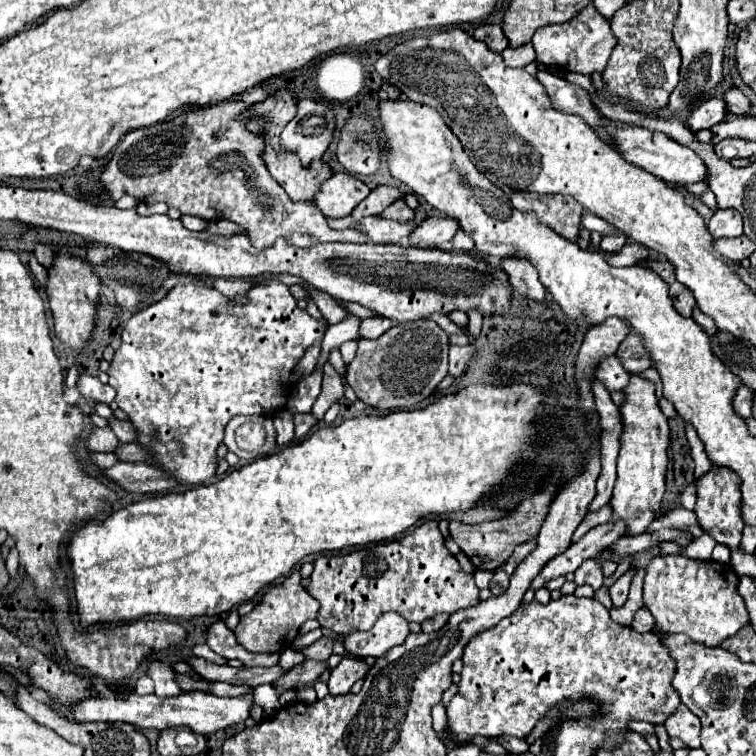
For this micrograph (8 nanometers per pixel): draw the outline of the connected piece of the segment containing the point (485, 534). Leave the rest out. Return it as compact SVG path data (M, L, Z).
M547 486L547 488L541 488L539 492L527 496L515 512L507 514L501 520L483 522L483 524L475 524L475 526L467 526L467 524L461 524L461 522L451 522L449 524L451 538L461 548L461 552L465 552L469 556L469 560L473 562L473 566L477 570L481 568L481 570L495 572L497 568L501 568L507 562L507 558L511 556L515 546L519 546L527 540L533 540L537 536L537 530L541 528L541 522L545 520L545 514L549 510L549 504L551 504L553 496L555 496L555 488Z

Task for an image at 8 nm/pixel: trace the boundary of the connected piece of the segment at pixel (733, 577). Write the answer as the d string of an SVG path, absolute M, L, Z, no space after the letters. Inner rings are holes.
M655 556L647 564L643 602L655 616L655 626L665 632L685 632L695 642L719 646L725 638L749 622L743 598L737 592L737 574L729 564L713 560L691 560L687 556Z

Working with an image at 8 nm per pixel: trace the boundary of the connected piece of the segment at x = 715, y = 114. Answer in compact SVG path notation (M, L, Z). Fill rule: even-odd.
M707 98L703 100L687 118L687 128L691 132L703 130L703 128L711 128L717 122L721 122L725 118L727 110L725 110L725 102L719 98Z

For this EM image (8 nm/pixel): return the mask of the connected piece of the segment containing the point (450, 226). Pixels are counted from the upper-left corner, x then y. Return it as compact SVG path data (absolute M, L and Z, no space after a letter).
M433 216L423 220L415 232L409 236L409 244L411 246L419 246L419 248L433 248L439 244L447 244L455 232L459 230L459 222L453 218L445 218L445 216Z

